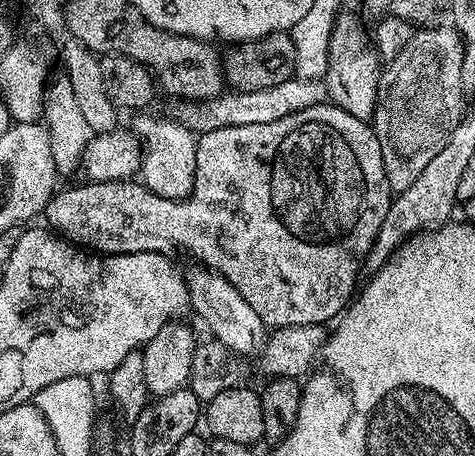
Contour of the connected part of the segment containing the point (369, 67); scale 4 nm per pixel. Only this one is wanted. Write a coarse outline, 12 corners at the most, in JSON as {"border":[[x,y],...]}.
{"border":[[351,20],[328,42],[330,103],[370,121],[381,61]]}

